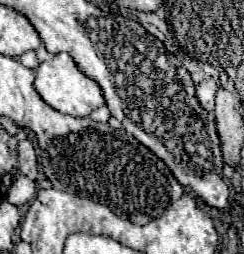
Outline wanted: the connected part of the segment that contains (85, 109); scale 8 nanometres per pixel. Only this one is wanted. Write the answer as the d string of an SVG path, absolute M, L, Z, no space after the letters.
M57 53L51 61L45 61L39 65L35 89L45 99L45 103L49 103L53 109L57 109L61 113L69 113L73 117L89 117L97 107L101 107L105 103L103 91L97 85L97 81L87 77L77 67L77 63L71 59L69 53Z

